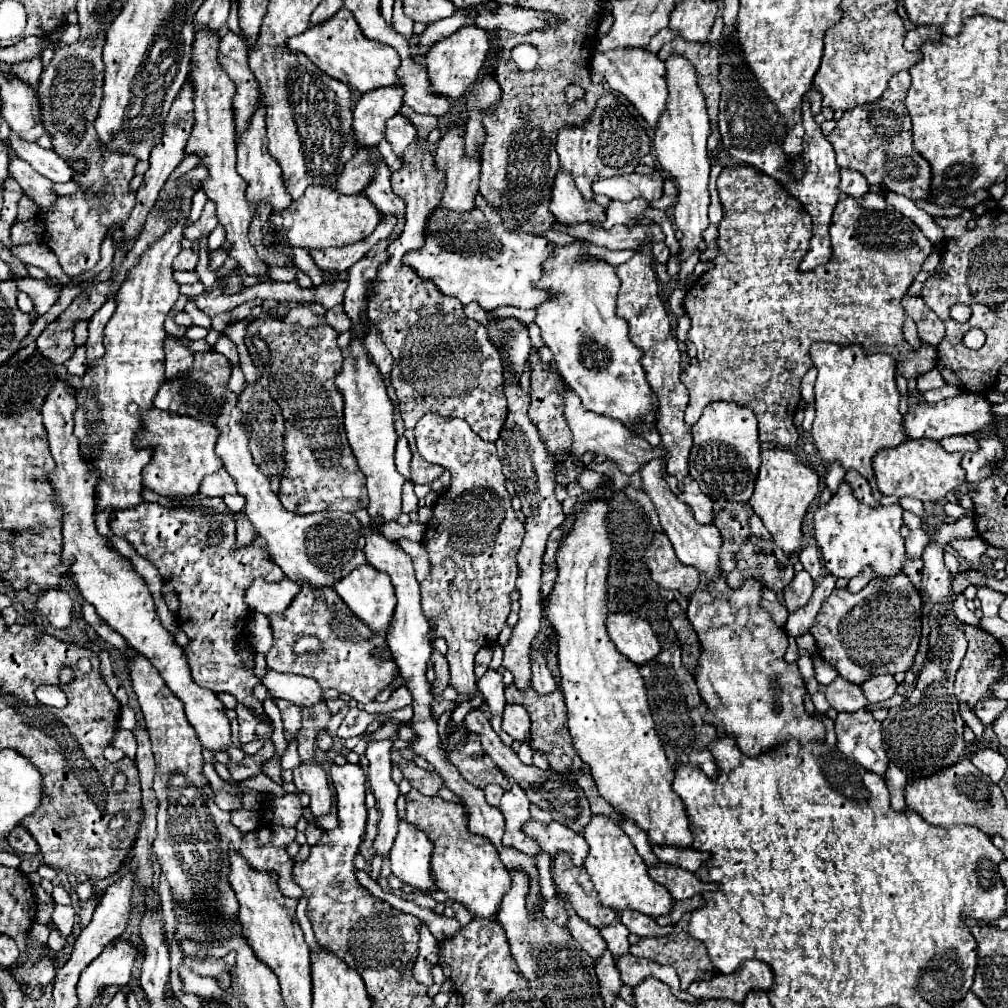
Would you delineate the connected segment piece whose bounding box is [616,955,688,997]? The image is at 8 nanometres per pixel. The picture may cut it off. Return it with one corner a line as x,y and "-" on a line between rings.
622,955
622,957
618,957
616,959
616,967
622,973
622,981
626,985
630,985
630,987
636,987
646,977
656,977
656,979
664,981
666,985
670,985
672,991
678,997
686,997
688,995
688,991
680,989
678,973
672,967
664,967
660,963
654,963
650,959
640,959
640,957
634,957
634,955

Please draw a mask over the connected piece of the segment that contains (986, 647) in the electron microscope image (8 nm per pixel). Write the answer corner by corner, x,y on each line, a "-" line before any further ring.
958,623
958,627
962,627
966,641
968,641
968,649
966,655
962,659
962,665
958,667
956,673
956,681
954,681
954,695
958,697
960,703
968,705
972,711
976,709
976,705
984,699
994,699
992,693
992,685
998,683
1004,677
1004,657
1006,657
1006,649
1002,647
1002,643
992,637
990,633
986,633
980,627
970,627
966,623

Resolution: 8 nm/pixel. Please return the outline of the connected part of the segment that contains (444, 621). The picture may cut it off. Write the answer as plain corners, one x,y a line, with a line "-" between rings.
424,415
416,427
416,447
418,453
432,463
448,467
452,473
452,483
434,505
434,515
426,523
426,533
422,545
430,559
430,573
420,583
422,589
422,611
428,621
432,621
432,635
444,637
448,643
448,665
450,665
450,685
458,693
476,695
476,677
474,677
474,655
480,647
490,647
496,641
496,635
506,625
510,615
510,593
516,589
518,565
516,555
524,539
524,525
516,519
512,511
512,501
506,491
506,477
502,475
502,465
496,453
496,445
482,441
464,419
442,417
442,415

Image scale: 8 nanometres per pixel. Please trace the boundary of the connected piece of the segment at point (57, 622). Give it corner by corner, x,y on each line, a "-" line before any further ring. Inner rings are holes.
46,589
36,597
34,607
52,623
56,629
66,629
72,621
72,599
60,589

